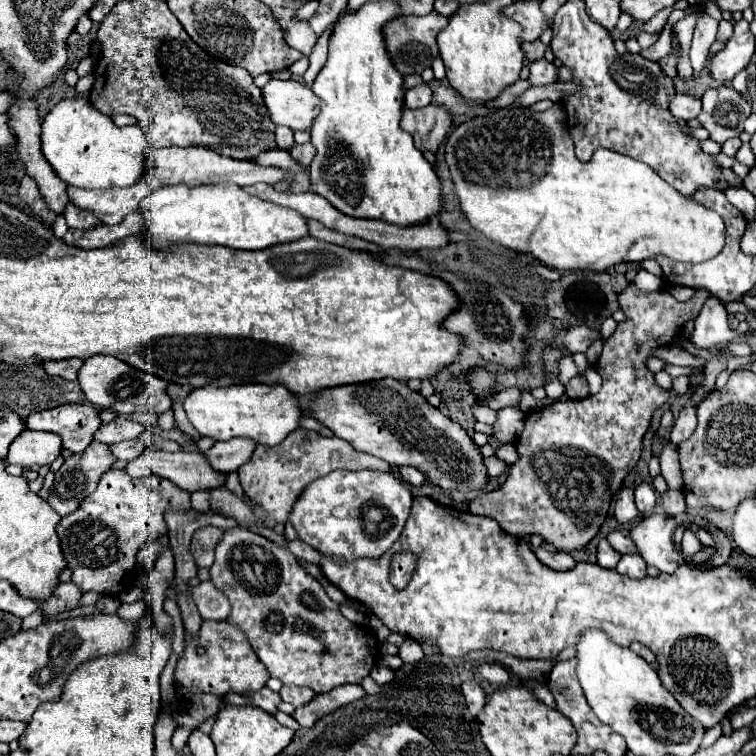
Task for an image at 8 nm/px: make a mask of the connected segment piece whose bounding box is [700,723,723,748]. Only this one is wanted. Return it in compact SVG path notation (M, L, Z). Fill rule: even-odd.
M717 723L714 727L706 731L700 748L707 748L711 746L721 735L723 735L722 725L720 723Z

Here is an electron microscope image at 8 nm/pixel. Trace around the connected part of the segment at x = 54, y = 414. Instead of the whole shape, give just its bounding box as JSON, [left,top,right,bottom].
[26,403,102,453]

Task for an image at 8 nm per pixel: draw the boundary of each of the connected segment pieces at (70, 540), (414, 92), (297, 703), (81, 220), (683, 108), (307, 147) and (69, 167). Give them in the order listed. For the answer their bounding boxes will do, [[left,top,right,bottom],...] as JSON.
[[56,469,192,595],[404,83,432,109],[280,685,314,707],[62,201,98,229],[670,95,702,121],[290,143,316,167],[42,97,148,189]]

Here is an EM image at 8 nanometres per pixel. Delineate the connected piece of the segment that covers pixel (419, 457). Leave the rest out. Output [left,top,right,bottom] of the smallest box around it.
[312,379,488,491]

